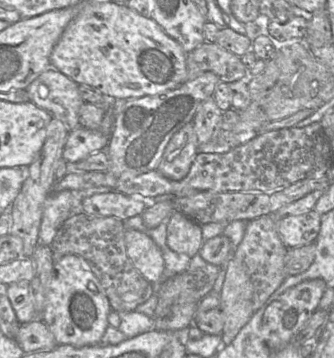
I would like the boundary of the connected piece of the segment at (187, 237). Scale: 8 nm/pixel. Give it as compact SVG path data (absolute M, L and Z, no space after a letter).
M173 211L167 225L166 243L176 253L192 257L203 244L202 227L179 211Z

